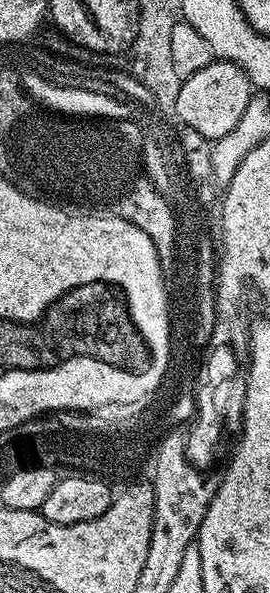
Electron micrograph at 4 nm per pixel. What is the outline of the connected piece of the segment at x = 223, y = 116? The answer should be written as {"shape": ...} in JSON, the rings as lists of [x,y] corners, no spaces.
{"shape":[[[217,58],[205,66],[205,70],[197,70],[197,74],[182,81],[173,112],[179,115],[183,128],[192,128],[214,142],[229,134],[229,130],[239,127],[252,95],[253,85],[249,77],[233,62]]]}

